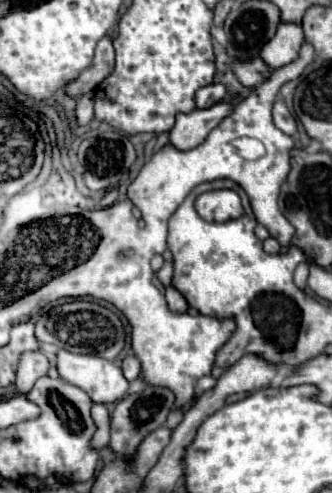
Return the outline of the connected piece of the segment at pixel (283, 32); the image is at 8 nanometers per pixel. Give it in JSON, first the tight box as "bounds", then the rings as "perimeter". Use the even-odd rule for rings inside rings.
{"bounds":[262,23,304,69],"perimeter":[[[280,23],[276,35],[262,47],[262,61],[270,69],[278,69],[298,57],[298,49],[304,43],[302,25],[298,23]]]}

